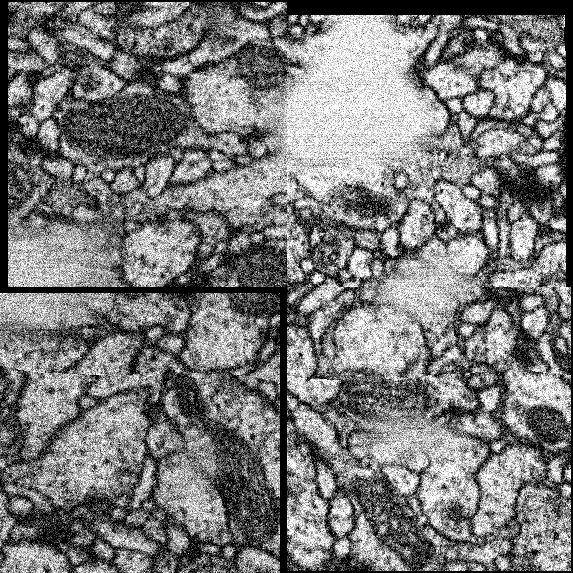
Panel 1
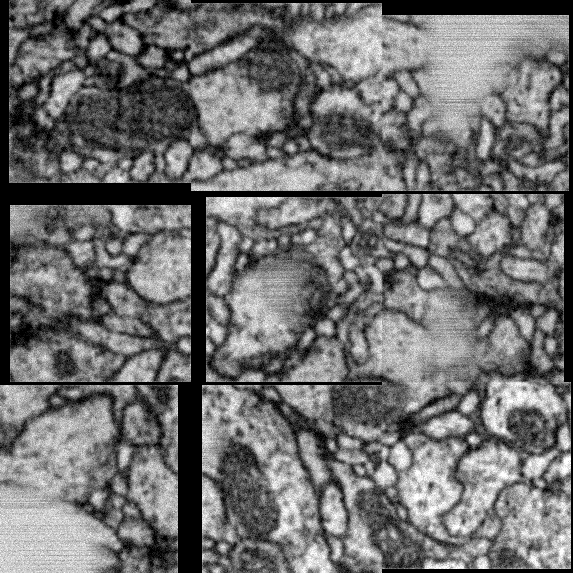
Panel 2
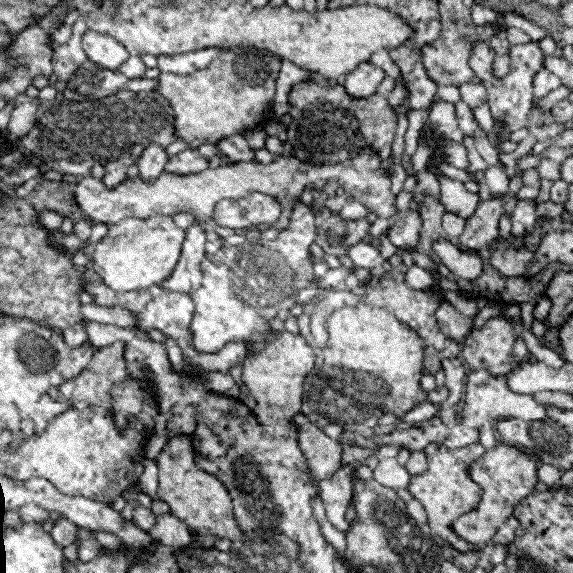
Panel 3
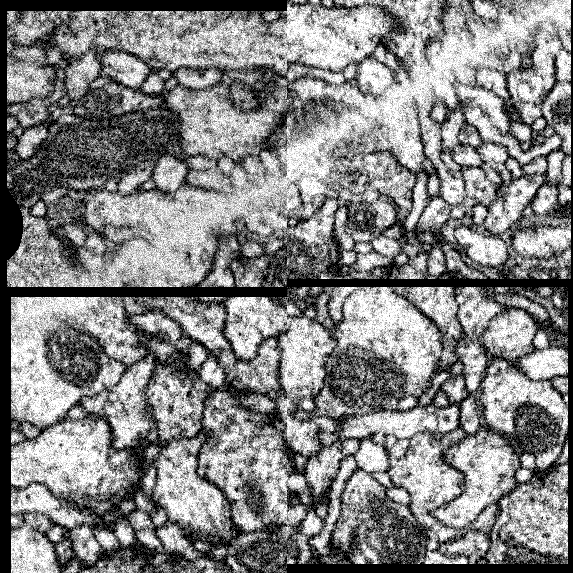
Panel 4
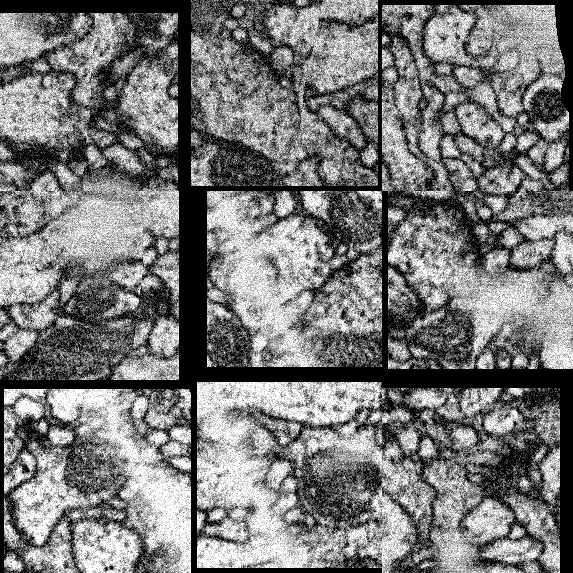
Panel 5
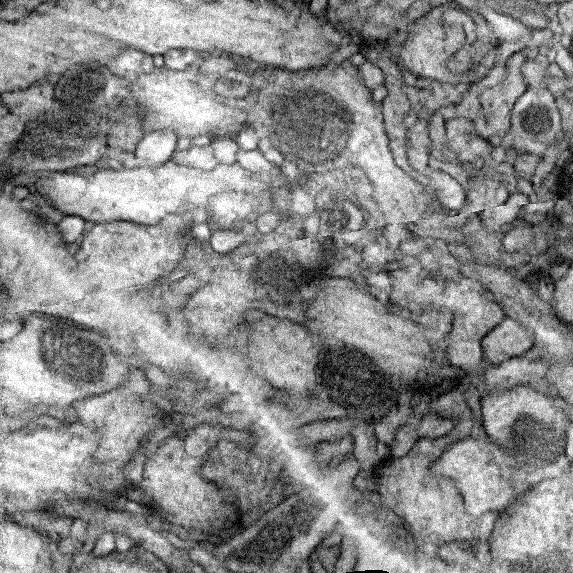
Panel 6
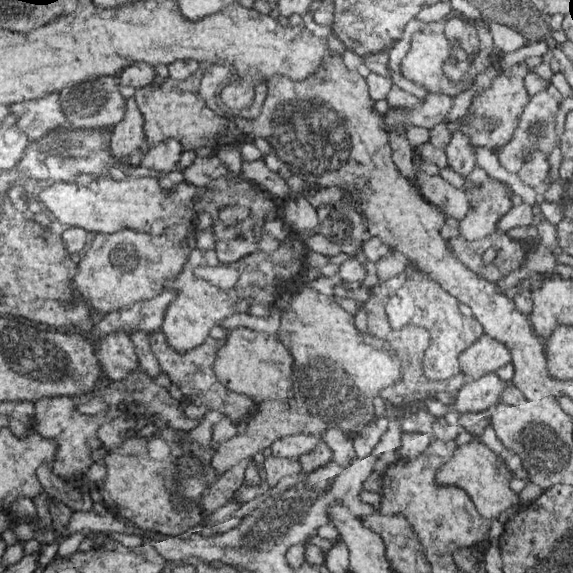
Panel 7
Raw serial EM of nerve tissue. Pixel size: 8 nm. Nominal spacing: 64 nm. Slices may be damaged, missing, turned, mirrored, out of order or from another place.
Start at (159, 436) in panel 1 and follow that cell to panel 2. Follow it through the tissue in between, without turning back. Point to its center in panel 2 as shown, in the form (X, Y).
(139, 429)

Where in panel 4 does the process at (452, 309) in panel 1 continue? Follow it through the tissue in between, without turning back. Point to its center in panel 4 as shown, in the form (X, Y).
(435, 295)

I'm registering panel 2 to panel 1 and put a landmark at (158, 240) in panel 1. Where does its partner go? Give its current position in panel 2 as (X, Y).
(178, 251)

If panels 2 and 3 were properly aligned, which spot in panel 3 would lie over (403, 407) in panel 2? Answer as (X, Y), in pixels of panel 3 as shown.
(388, 412)

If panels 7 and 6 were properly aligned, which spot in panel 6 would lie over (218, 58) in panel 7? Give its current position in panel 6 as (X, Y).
(214, 48)

